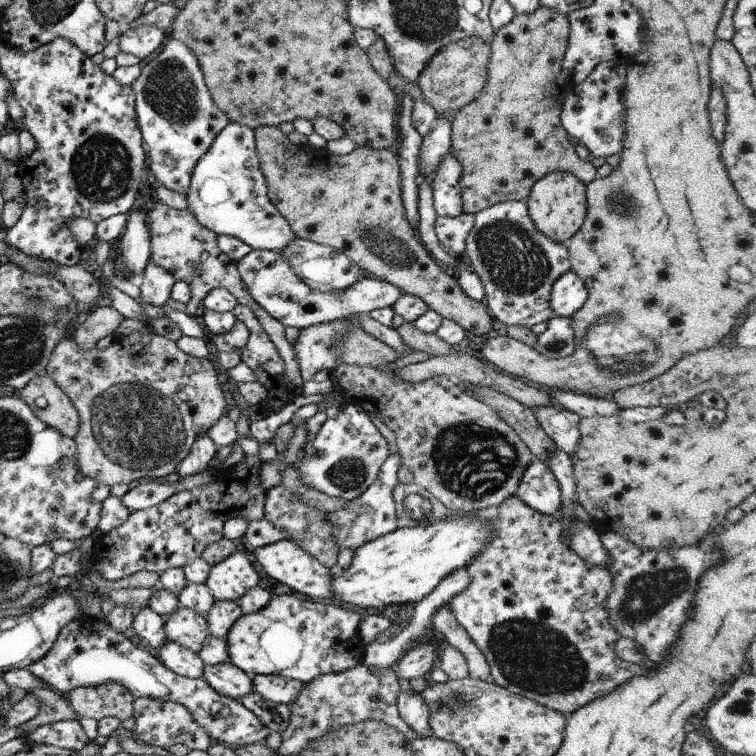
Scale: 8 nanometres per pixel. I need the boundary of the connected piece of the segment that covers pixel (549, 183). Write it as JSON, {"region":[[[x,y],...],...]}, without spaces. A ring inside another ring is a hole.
{"region":[[[551,172],[543,178],[539,178],[525,199],[527,214],[541,234],[545,234],[549,240],[567,244],[570,238],[579,230],[586,211],[585,185],[581,184],[574,174],[566,172]]]}

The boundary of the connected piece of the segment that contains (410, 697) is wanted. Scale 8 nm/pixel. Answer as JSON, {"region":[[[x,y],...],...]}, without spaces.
{"region":[[[411,690],[405,692],[398,691],[396,700],[398,714],[401,720],[417,734],[417,736],[432,736],[432,732],[428,723],[429,708],[420,693],[415,693]]]}

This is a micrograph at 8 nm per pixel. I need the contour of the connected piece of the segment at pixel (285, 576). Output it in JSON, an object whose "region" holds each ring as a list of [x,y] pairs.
{"region":[[[279,540],[273,542],[273,544],[267,544],[267,546],[258,547],[253,550],[253,556],[269,578],[285,584],[293,592],[309,596],[312,600],[331,598],[331,576],[333,570],[325,568],[323,564],[319,564],[313,556],[309,556],[305,550],[301,550],[299,546],[295,546],[290,540]]]}

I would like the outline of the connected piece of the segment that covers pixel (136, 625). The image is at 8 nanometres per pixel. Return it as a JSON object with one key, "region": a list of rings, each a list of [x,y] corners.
{"region":[[[149,607],[139,608],[131,620],[131,636],[143,644],[149,644],[153,650],[159,650],[165,644],[163,632],[164,619]]]}

